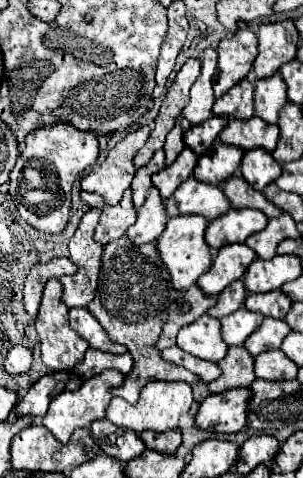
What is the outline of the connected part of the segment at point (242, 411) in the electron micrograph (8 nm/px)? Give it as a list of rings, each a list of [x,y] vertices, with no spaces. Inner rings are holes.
[[[232,388],[220,394],[210,394],[194,416],[194,426],[208,432],[236,434],[246,426],[248,388]]]

